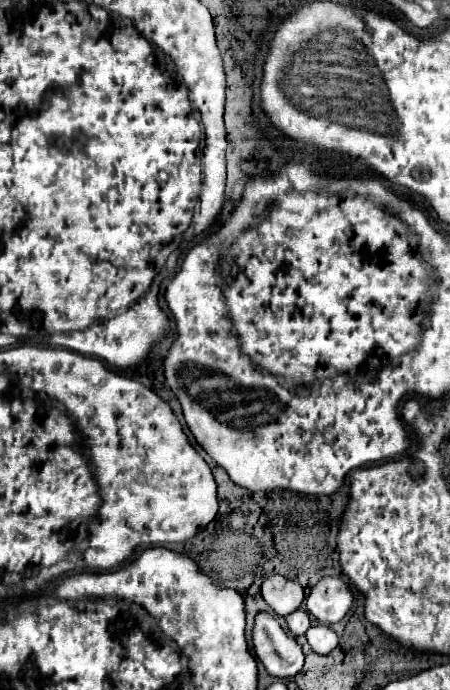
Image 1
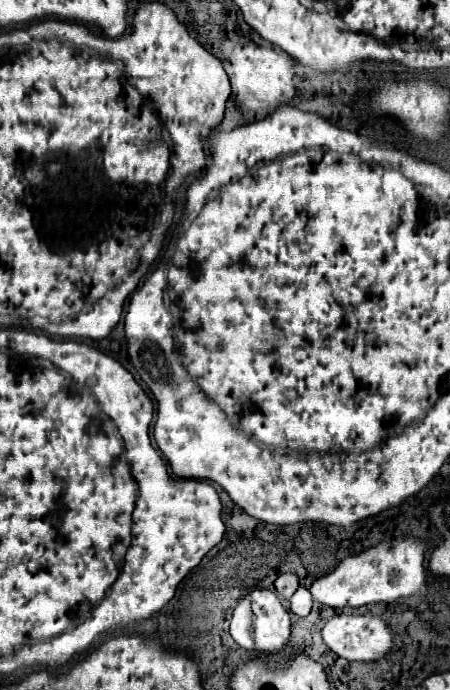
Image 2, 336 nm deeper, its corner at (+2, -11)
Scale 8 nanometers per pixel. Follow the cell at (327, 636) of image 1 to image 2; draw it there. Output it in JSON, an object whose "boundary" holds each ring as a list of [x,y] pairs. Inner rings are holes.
{"boundary":[[[374,614],[334,616],[322,628],[322,638],[332,652],[336,652],[340,658],[346,658],[350,662],[354,662],[354,660],[356,662],[376,662],[394,650],[394,634],[392,634],[390,626],[380,616],[374,616]]]}

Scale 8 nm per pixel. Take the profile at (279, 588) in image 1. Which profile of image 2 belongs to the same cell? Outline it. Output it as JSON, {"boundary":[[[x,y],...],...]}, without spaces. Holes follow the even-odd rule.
{"boundary":[[[282,574],[282,576],[278,576],[274,586],[276,586],[276,592],[282,598],[288,600],[296,592],[296,588],[298,588],[298,576],[296,574]]]}

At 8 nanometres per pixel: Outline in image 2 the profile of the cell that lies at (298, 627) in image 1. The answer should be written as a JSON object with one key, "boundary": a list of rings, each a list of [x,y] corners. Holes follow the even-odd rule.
{"boundary":[[[300,586],[294,596],[290,598],[290,610],[296,614],[296,616],[308,616],[310,614],[310,608],[312,608],[312,594],[308,592],[308,588]]]}

